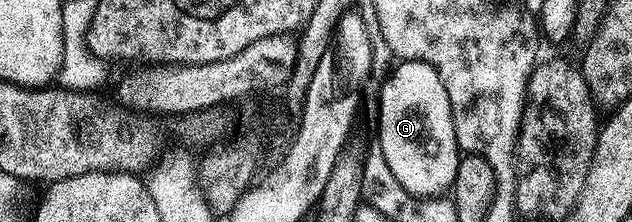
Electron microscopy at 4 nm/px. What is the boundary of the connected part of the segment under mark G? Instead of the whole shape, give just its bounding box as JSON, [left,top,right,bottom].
[378,62,462,198]

